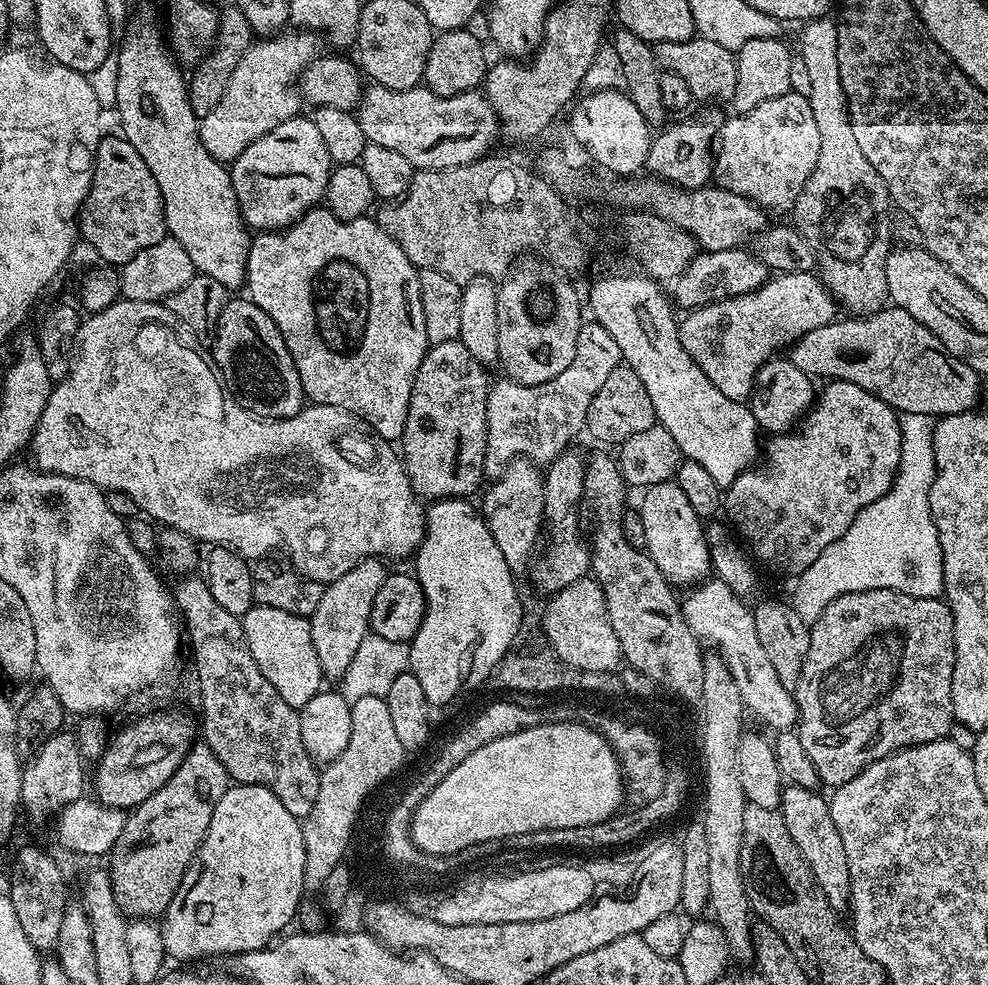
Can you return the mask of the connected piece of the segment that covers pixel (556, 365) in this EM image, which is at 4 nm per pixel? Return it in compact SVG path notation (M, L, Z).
M535 262L536 264L517 263L507 276L499 281L496 297L498 298L498 322L502 327L498 330L498 358L500 359L499 367L504 368L503 375L507 379L525 384L526 386L538 386L542 382L550 382L554 378L558 378L558 374L562 374L562 370L566 370L566 366L570 366L570 362L574 362L574 354L578 350L578 342L580 341L580 329L582 327L582 319L580 320L580 304L582 308L582 296L576 293L576 288L571 284L569 277L561 272L558 268L553 268L547 262Z

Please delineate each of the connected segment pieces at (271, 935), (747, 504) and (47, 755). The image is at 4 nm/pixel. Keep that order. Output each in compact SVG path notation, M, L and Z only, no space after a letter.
M233 783L228 787L214 806L210 830L206 830L200 849L159 921L165 953L176 960L196 960L199 956L227 958L273 943L287 929L284 927L297 919L305 895L306 846L302 846L300 826L301 821L266 786Z
M833 380L823 385L822 391L819 393L818 399L815 401L814 407L809 411L808 415L800 421L798 427L790 432L781 432L773 435L772 440L763 445L762 460L768 465L765 468L761 466L749 466L749 468L740 475L739 478L731 484L722 496L722 508L730 519L736 523L738 531L744 535L743 543L748 543L747 551L753 557L757 556L766 567L772 572L781 572L784 576L795 578L800 576L814 562L814 558L818 558L818 554L822 554L822 550L826 550L826 546L834 546L834 542L838 542L846 530L850 530L850 526L854 522L854 518L858 518L858 514L866 506L870 506L874 502L878 502L890 489L892 483L896 481L896 471L900 465L902 458L902 430L900 429L900 416L896 409L890 407L886 402L882 402L882 398L878 398L874 394L870 394L866 390L862 390L862 386L854 386L854 382L846 382L845 380Z
M68 730L54 733L36 751L36 755L24 764L20 791L23 811L28 811L32 816L48 816L51 812L59 814L68 803L83 797L86 792L84 767L86 767L86 761L80 753L80 743L77 742L75 735Z

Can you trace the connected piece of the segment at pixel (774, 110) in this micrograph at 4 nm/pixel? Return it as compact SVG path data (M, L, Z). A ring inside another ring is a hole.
M789 90L778 98L762 102L762 106L754 106L754 110L732 114L732 117L718 128L718 151L714 156L715 183L734 194L742 194L765 210L791 209L818 162L819 145L818 122L814 122L808 97L799 96Z

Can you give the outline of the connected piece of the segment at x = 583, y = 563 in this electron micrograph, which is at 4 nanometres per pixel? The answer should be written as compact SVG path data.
M565 450L558 459L553 460L547 465L546 471L543 473L542 479L544 482L544 515L546 528L552 531L553 544L548 549L541 551L535 557L534 563L530 568L530 577L547 594L555 594L561 592L566 586L570 586L570 582L578 582L585 579L589 575L592 566L592 553L590 544L587 539L580 540L580 500L585 499L584 495L584 466L586 463L585 457L579 456L573 450Z

